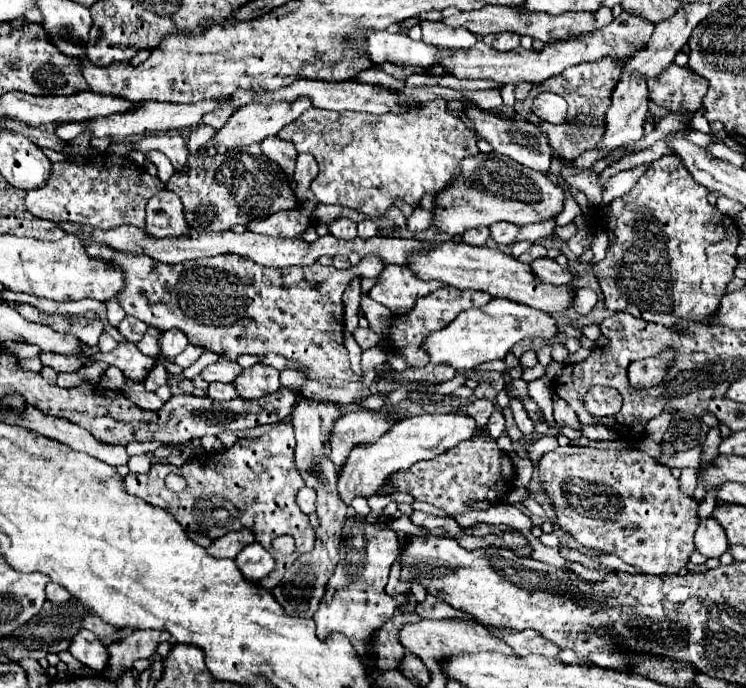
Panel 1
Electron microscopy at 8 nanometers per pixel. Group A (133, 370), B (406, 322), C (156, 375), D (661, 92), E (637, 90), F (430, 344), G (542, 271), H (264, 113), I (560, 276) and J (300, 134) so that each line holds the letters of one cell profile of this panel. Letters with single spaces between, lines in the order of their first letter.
A
B
C
D
E
F
G I
H
J

